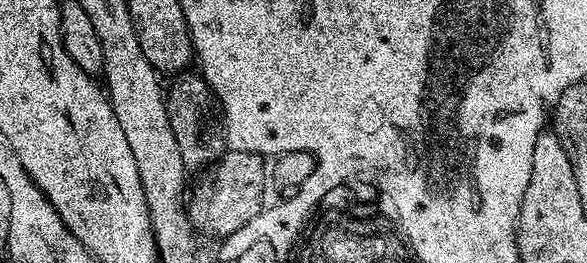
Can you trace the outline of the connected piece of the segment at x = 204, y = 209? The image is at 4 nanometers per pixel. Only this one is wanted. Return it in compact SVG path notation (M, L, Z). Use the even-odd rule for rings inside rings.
M233 149L225 152L224 156L211 166L210 171L203 174L196 194L191 194L188 216L193 226L212 237L228 237L236 235L246 225L251 225L255 217L260 215L264 207L263 191L265 180L270 169L265 154L247 153ZM252 169L263 169L263 173L252 173Z

